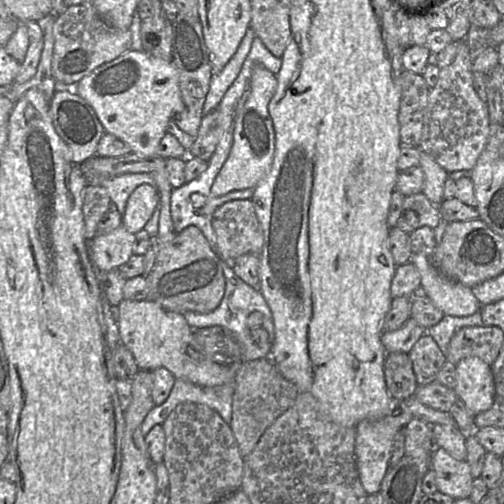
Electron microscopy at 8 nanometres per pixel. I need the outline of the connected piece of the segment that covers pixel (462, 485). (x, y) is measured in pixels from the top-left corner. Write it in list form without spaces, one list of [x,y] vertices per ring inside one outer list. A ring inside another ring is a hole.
[[[434,448],[430,469],[435,472],[438,492],[454,499],[465,499],[470,496],[474,478],[465,460],[456,460],[443,448]]]

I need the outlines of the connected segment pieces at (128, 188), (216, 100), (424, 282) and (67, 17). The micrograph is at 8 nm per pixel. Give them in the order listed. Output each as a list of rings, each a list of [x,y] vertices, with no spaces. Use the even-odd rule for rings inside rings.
[[[127,173],[112,178],[106,178],[100,182],[111,201],[116,205],[118,212],[123,215],[125,212],[128,198],[141,184],[149,184],[156,187],[156,183],[150,173]]]
[[[248,28],[235,54],[221,72],[213,75],[203,105],[203,116],[217,108],[224,94],[237,78],[255,37],[253,30]]]
[[[412,254],[409,262],[420,274],[420,283],[426,296],[444,315],[464,317],[480,310],[481,304],[472,288],[443,275],[425,254]]]
[[[91,3],[69,6],[53,22],[54,51],[52,75],[57,87],[73,87],[97,67],[111,62],[131,50],[130,30],[110,27]]]

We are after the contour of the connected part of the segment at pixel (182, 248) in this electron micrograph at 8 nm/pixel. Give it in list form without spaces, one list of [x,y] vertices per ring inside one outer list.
[[[188,226],[168,242],[159,243],[156,260],[147,279],[150,301],[175,313],[209,313],[220,304],[224,295],[221,260],[196,226]]]

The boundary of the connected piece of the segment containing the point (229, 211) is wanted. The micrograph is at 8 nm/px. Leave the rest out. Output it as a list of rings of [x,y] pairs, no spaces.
[[[250,199],[233,200],[219,206],[213,212],[211,224],[216,235],[217,251],[221,259],[231,268],[236,259],[243,254],[260,254],[264,236]]]

